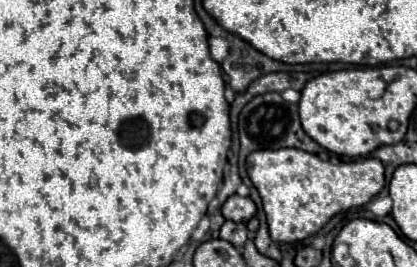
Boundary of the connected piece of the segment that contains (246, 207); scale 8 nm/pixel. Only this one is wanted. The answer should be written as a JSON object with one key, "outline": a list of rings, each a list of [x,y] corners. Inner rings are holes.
{"outline":[[[234,194],[224,202],[222,214],[226,220],[232,222],[248,222],[256,214],[256,204],[252,202],[252,198],[242,198]]]}

